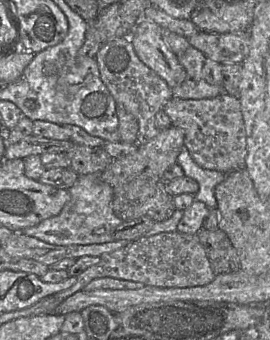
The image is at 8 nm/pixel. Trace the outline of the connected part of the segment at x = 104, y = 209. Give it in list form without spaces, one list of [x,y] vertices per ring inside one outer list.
[[[99,174],[79,175],[69,189],[70,200],[61,212],[21,232],[54,245],[89,245],[115,241],[114,232],[123,222],[112,208],[113,187],[100,179]]]

